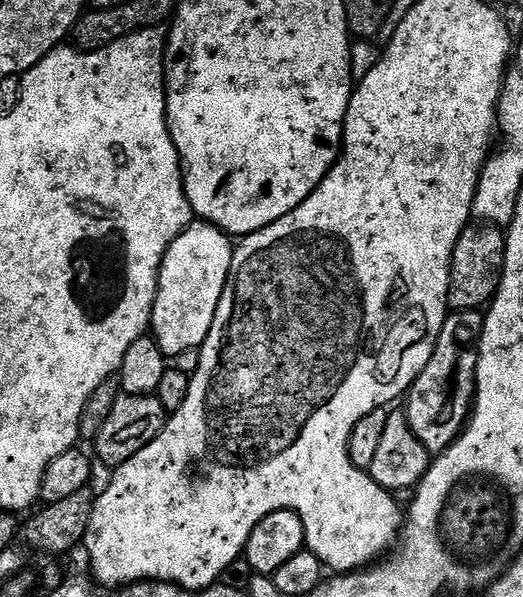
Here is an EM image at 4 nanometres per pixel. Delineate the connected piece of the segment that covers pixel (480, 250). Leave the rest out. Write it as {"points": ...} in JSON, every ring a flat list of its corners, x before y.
{"points":[[487,222,479,225,481,228,469,226,458,238,452,255,450,278,448,279,448,307,452,312,475,312,492,303,502,282,504,263,506,262,506,232,503,227,493,226]]}

